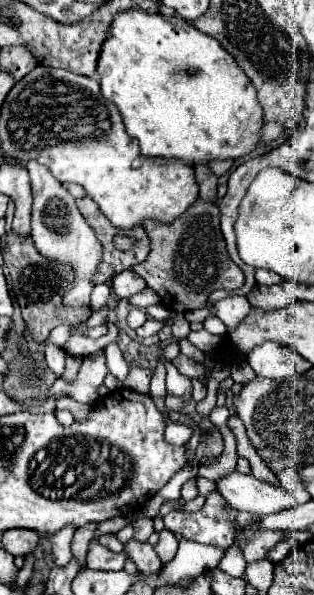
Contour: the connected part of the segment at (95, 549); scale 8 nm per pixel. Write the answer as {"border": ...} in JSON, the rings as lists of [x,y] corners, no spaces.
{"border":[[[92,540],[86,554],[86,568],[92,570],[122,570],[124,554],[114,554],[108,548],[100,546],[98,540]]]}

